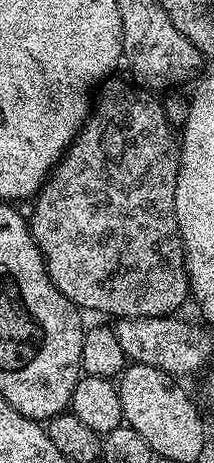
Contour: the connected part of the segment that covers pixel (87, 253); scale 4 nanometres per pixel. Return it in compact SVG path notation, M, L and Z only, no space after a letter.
M109 77L104 80L91 104L84 126L81 127L67 151L61 156L59 163L52 169L51 175L44 181L35 196L32 207L32 219L30 215L30 230L32 240L42 253L48 275L52 278L52 284L63 293L70 302L85 312L97 311L100 315L112 315L116 319L132 318L158 318L160 316L175 316L184 302L189 302L190 288L188 286L188 269L184 265L184 242L178 229L176 220L176 206L174 205L174 193L178 185L178 173L180 172L180 145L178 131L172 128L164 107L155 99L157 97L151 90L133 85L131 82Z

